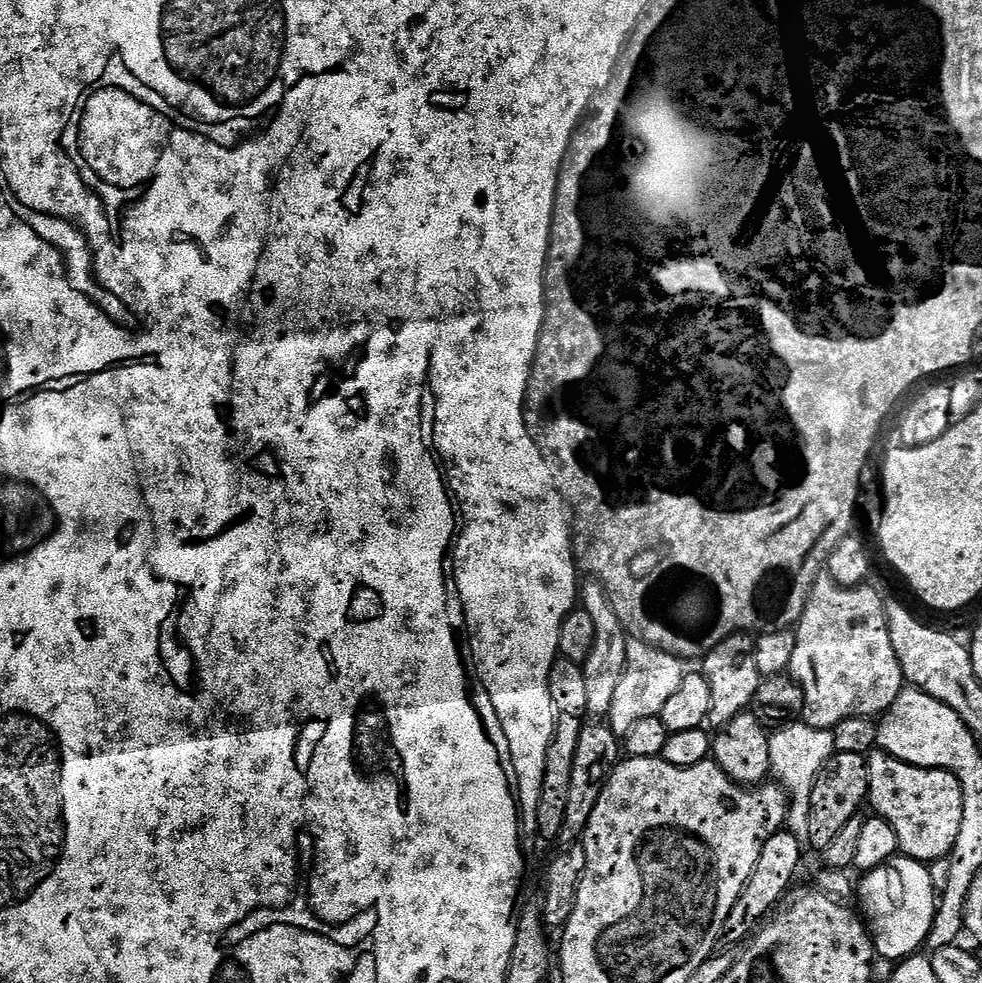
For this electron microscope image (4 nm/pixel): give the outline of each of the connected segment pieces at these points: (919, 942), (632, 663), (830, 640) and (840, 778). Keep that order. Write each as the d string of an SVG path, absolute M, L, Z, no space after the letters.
M897 854L859 879L859 911L866 917L875 955L889 962L899 962L917 955L925 947L938 901L938 889L932 885L928 864Z
M629 639L626 670L622 674L622 682L618 682L618 691L614 693L614 706L610 706L606 717L606 723L615 736L623 738L630 726L634 726L634 722L642 722L642 718L659 716L674 690L682 686L685 671L680 657L666 654L641 640Z
M829 578L817 579L808 605L794 631L794 658L790 675L804 691L803 723L811 728L834 729L838 722L855 716L880 718L906 687L903 668L894 652L884 613L885 601L869 586L842 588Z
M835 751L832 757L822 766L818 778L812 787L810 798L810 834L807 847L822 850L834 842L834 838L860 811L868 799L868 762L858 754L842 754Z

